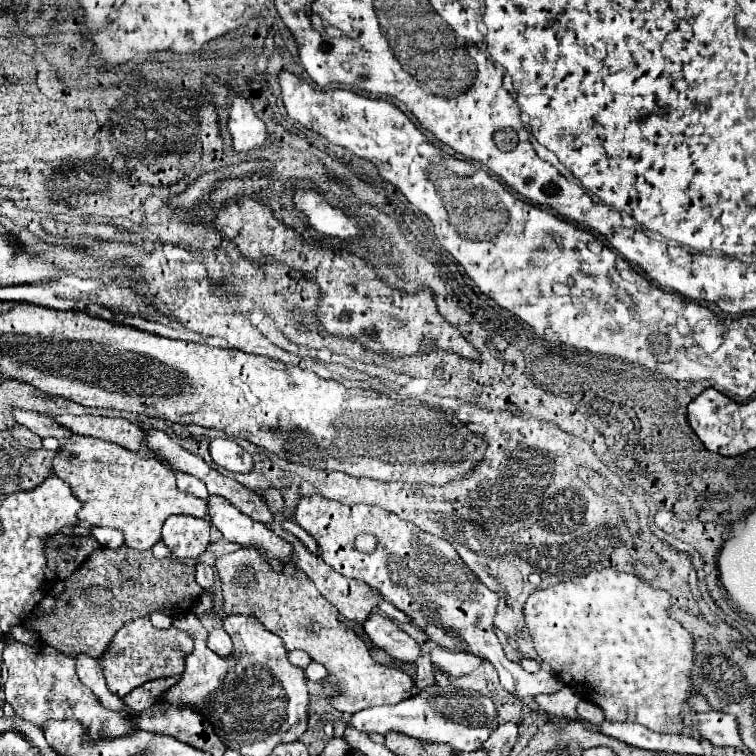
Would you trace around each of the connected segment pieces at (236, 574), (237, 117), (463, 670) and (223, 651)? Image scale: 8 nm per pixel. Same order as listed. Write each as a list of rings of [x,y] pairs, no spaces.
[[[242,547],[233,552],[217,558],[215,564],[219,576],[221,576],[221,586],[223,586],[223,598],[225,598],[225,612],[227,614],[247,614],[247,616],[257,616],[259,622],[279,638],[283,638],[287,650],[305,650],[315,662],[323,664],[335,682],[341,686],[341,698],[333,700],[331,704],[341,710],[341,712],[359,712],[369,706],[377,704],[397,704],[401,700],[407,700],[413,690],[413,680],[401,670],[381,666],[373,662],[367,644],[339,620],[337,608],[325,600],[319,590],[313,586],[313,582],[305,576],[303,570],[299,568],[287,568],[283,574],[277,574],[271,570],[267,558],[257,552],[257,548]]]
[[[235,98],[229,108],[229,132],[235,150],[249,150],[261,146],[267,138],[265,124],[255,116],[251,104],[245,98]]]
[[[433,646],[429,656],[431,656],[431,664],[451,678],[469,674],[481,664],[481,658],[477,658],[471,652],[447,650],[447,648],[441,648],[441,646]]]
[[[221,628],[209,632],[207,646],[209,646],[215,654],[219,654],[219,656],[225,656],[225,658],[227,658],[227,656],[233,656],[233,642],[231,642],[231,638],[227,636],[227,632],[221,630]]]

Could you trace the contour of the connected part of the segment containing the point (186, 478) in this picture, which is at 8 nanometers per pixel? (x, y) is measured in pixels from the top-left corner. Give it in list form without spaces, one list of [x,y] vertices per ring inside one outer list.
[[[177,472],[176,484],[181,491],[193,494],[196,497],[203,499],[204,501],[208,500],[209,493],[205,484],[203,484],[203,482],[194,476],[184,472]]]

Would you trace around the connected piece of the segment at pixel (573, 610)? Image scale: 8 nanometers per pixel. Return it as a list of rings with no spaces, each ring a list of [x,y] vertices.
[[[605,568],[545,590],[535,590],[525,604],[525,622],[541,662],[581,698],[599,704],[605,718],[617,722],[639,722],[655,732],[681,734],[683,726],[679,716],[693,712],[685,700],[693,694],[689,666],[693,666],[695,654],[691,634],[679,622],[669,618],[667,608],[667,592],[655,590],[631,574]]]

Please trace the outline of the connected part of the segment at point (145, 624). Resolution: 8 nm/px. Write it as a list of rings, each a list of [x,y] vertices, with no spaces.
[[[145,616],[125,624],[113,636],[109,648],[99,658],[99,664],[109,690],[119,698],[125,698],[133,688],[149,680],[165,678],[165,676],[181,676],[185,670],[185,658],[187,654],[191,654],[191,650],[193,650],[193,638],[187,632],[181,632],[179,628],[173,626],[167,630],[159,630]]]

